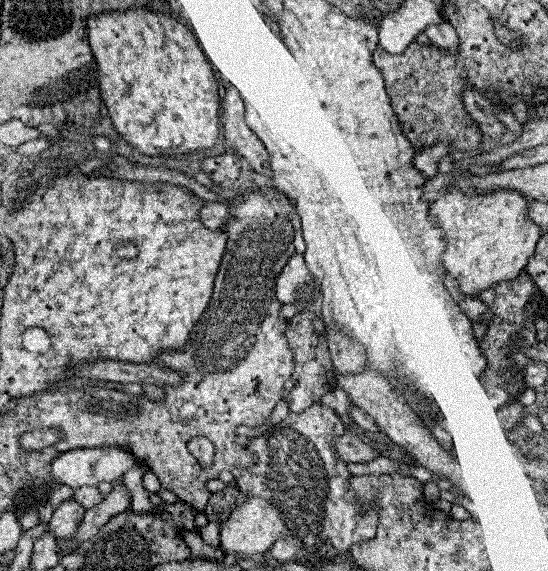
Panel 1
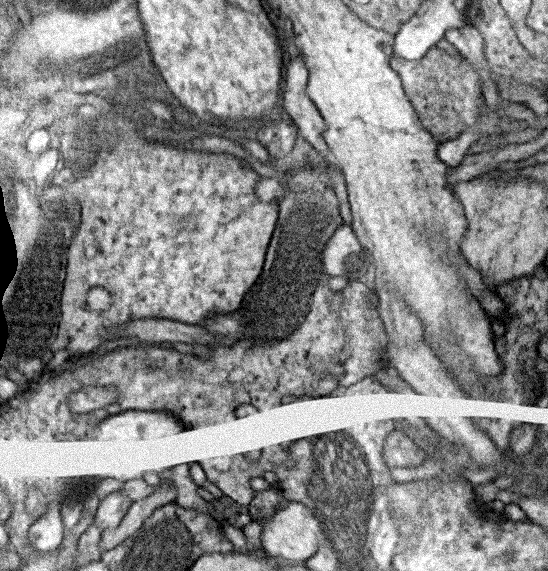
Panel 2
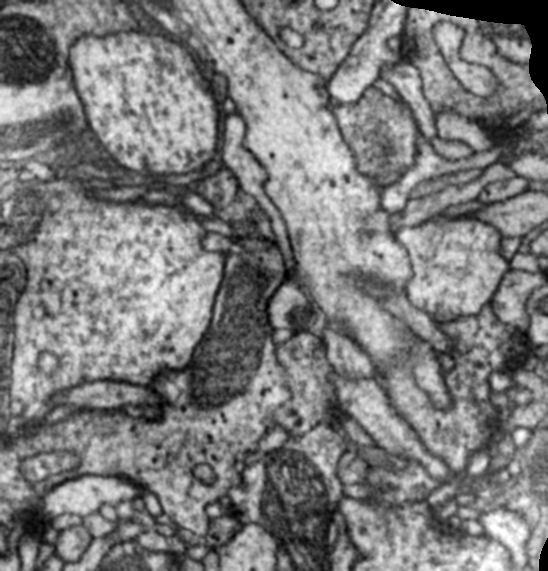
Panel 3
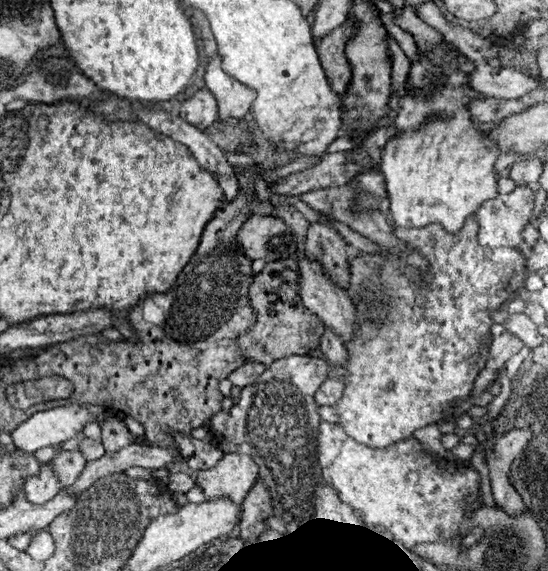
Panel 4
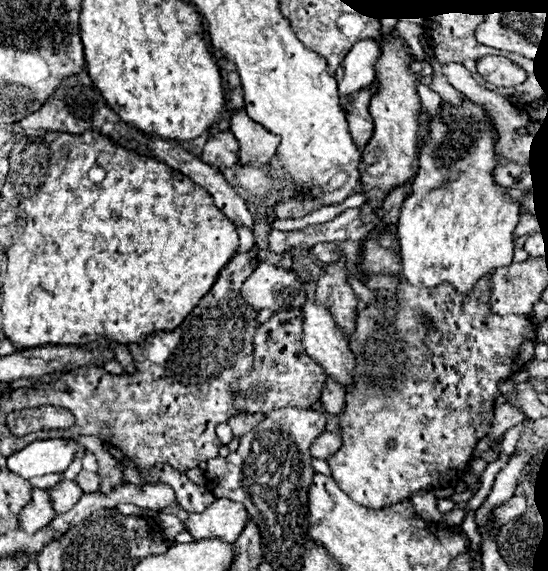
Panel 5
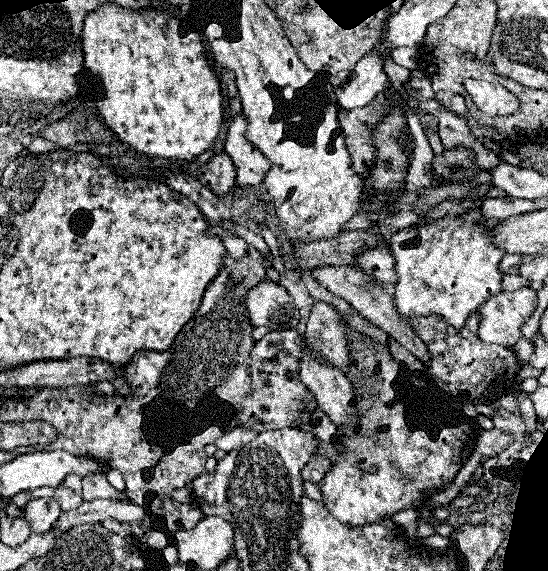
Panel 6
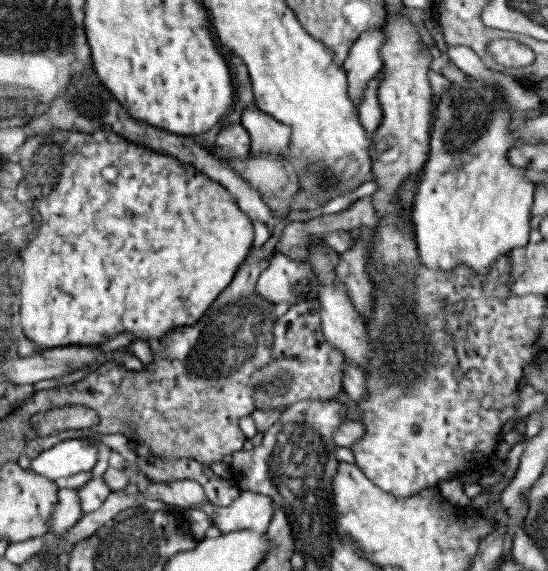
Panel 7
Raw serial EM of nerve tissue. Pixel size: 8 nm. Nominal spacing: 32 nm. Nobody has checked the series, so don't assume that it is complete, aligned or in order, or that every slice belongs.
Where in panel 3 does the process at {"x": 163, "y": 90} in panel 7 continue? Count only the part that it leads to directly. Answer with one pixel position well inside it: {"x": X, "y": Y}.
{"x": 145, "y": 99}

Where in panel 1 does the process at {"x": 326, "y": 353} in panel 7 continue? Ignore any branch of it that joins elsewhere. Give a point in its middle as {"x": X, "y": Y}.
{"x": 313, "y": 376}

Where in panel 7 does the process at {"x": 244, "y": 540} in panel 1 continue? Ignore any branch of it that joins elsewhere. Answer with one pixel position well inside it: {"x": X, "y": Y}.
{"x": 248, "y": 511}

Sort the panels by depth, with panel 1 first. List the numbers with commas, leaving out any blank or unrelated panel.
1, 2, 3, 6, 4, 5, 7

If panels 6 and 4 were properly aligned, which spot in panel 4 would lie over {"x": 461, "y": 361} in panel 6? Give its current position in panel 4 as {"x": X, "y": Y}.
{"x": 464, "y": 269}

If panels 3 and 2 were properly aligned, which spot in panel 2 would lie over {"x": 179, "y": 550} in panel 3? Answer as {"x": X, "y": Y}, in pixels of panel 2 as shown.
{"x": 219, "y": 515}

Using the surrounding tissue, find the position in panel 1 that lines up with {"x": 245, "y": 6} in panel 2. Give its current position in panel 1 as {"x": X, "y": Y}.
{"x": 181, "y": 43}

